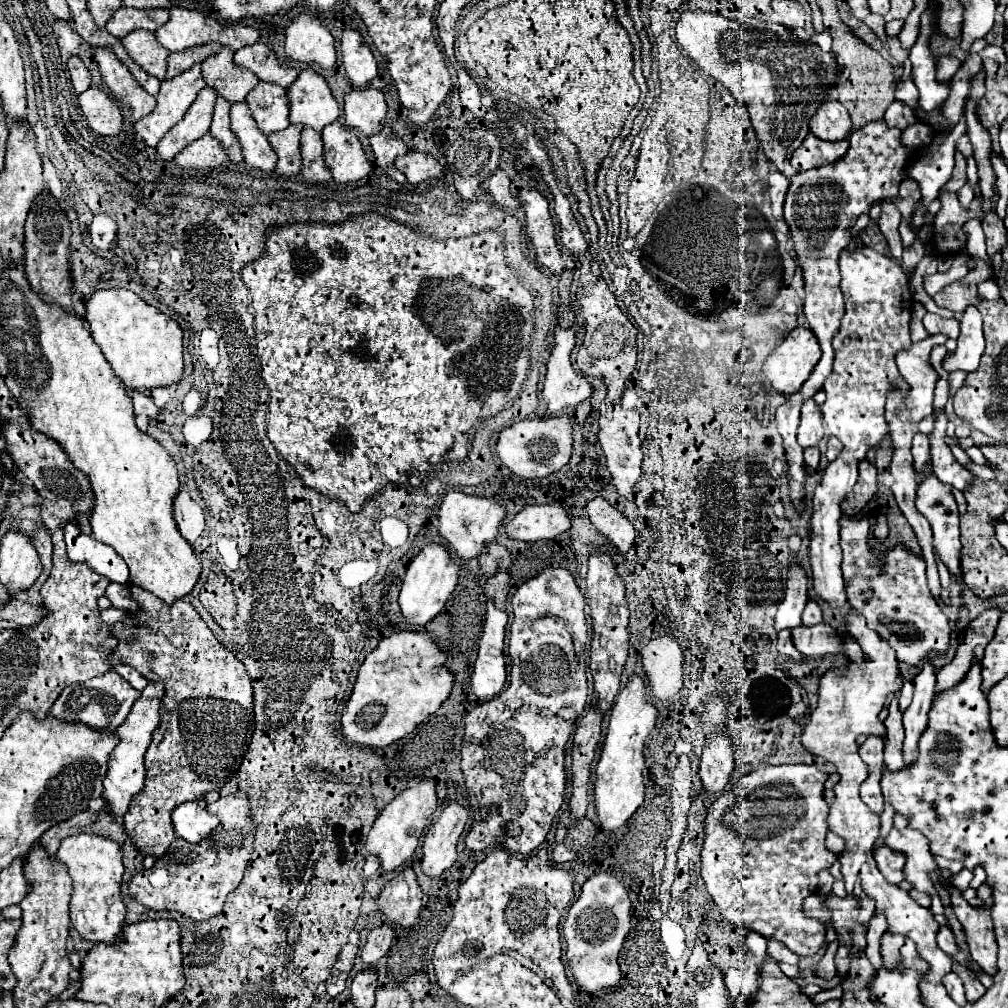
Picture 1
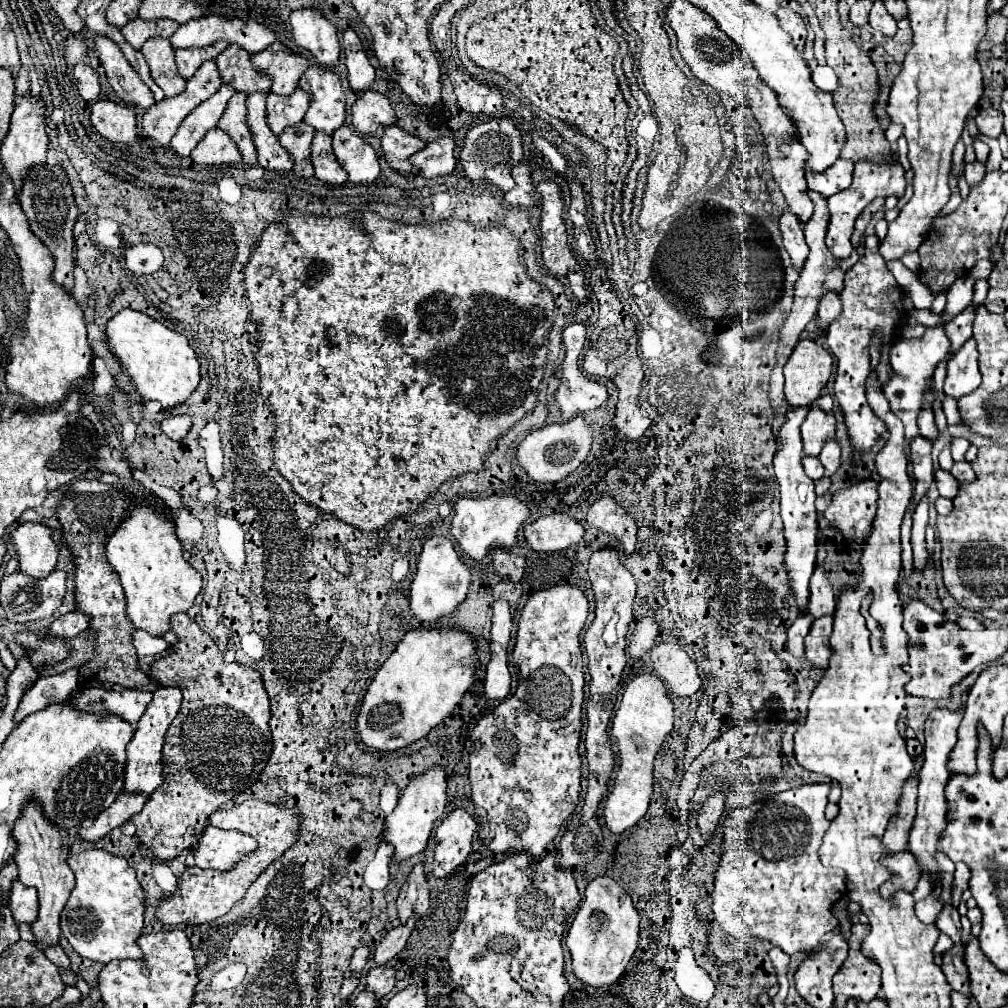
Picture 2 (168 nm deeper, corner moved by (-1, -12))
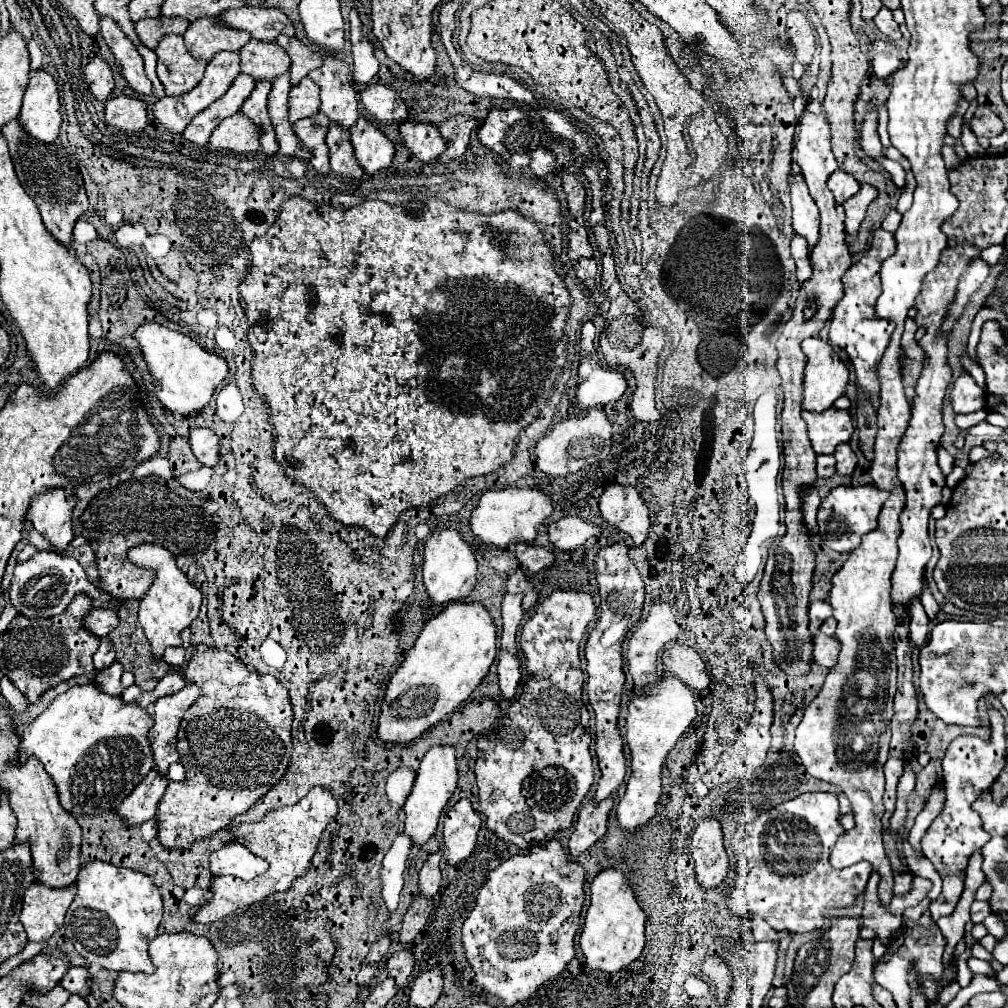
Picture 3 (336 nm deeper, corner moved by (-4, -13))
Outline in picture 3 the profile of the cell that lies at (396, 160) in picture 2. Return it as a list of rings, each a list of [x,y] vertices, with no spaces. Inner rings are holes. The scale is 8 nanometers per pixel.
[[[406,120],[400,124],[400,134],[402,144],[422,162],[434,162],[446,150],[446,140],[432,122]]]

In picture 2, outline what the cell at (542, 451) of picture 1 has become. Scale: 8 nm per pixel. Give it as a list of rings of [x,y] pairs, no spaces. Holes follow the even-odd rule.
[[[571,419],[565,423],[553,423],[549,427],[531,431],[517,447],[517,463],[537,483],[557,483],[575,471],[591,449],[591,429],[585,419]]]

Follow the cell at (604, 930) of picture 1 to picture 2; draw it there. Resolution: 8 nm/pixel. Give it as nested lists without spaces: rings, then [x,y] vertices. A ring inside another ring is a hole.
[[[611,877],[593,879],[585,889],[585,899],[567,933],[567,947],[577,979],[591,987],[615,985],[637,949],[637,937],[639,913],[631,897]]]

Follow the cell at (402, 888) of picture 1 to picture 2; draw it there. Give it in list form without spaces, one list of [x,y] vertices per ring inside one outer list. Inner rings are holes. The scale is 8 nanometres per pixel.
[[[417,863],[403,883],[399,897],[395,901],[397,915],[401,923],[407,923],[409,917],[423,917],[429,909],[429,885],[423,873],[423,863]]]

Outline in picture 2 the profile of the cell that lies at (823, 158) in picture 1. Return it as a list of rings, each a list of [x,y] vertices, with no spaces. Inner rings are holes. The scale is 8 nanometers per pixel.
[[[839,159],[823,173],[811,173],[811,169],[807,169],[805,179],[811,191],[821,193],[823,197],[831,197],[851,185],[851,173],[853,173],[853,163],[847,159]]]

